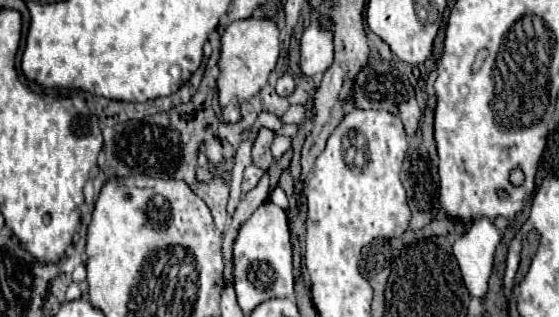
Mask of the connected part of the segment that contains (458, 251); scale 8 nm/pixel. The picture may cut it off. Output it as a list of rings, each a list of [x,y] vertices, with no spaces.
[[[479,219],[453,245],[453,255],[459,263],[463,281],[473,297],[487,293],[487,281],[493,269],[493,255],[501,243],[501,233],[489,219]]]

